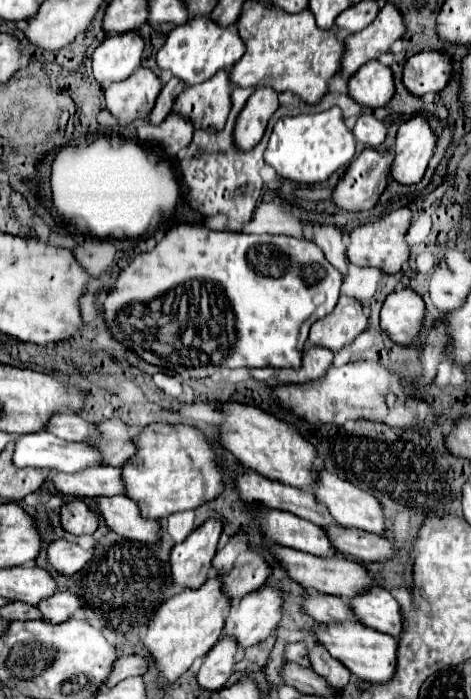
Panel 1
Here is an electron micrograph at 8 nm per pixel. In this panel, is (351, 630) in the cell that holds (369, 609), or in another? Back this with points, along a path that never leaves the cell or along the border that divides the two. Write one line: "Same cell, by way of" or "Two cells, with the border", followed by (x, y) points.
Two cells, with the border (356, 620), (376, 631), (388, 633), (388, 635), (397, 638)

